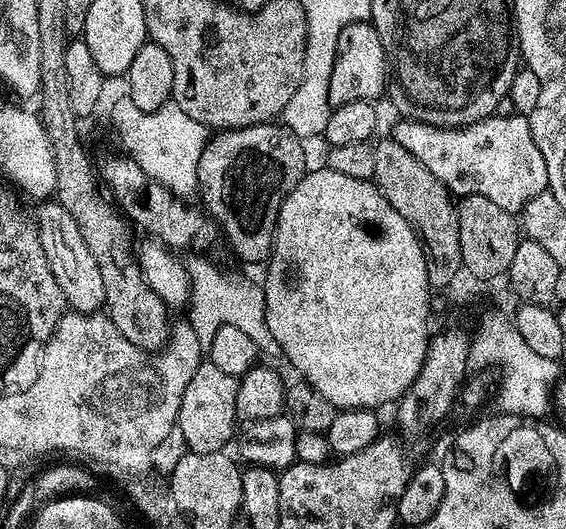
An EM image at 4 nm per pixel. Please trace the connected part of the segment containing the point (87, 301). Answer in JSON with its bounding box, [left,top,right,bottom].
[34,199,107,313]

